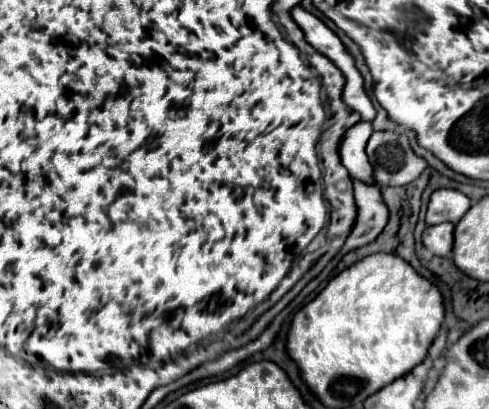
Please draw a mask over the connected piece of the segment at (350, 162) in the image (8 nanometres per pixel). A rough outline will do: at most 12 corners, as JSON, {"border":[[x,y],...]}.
{"border":[[359,121],[337,147],[349,175],[365,183],[373,167],[365,155],[371,123]]}

